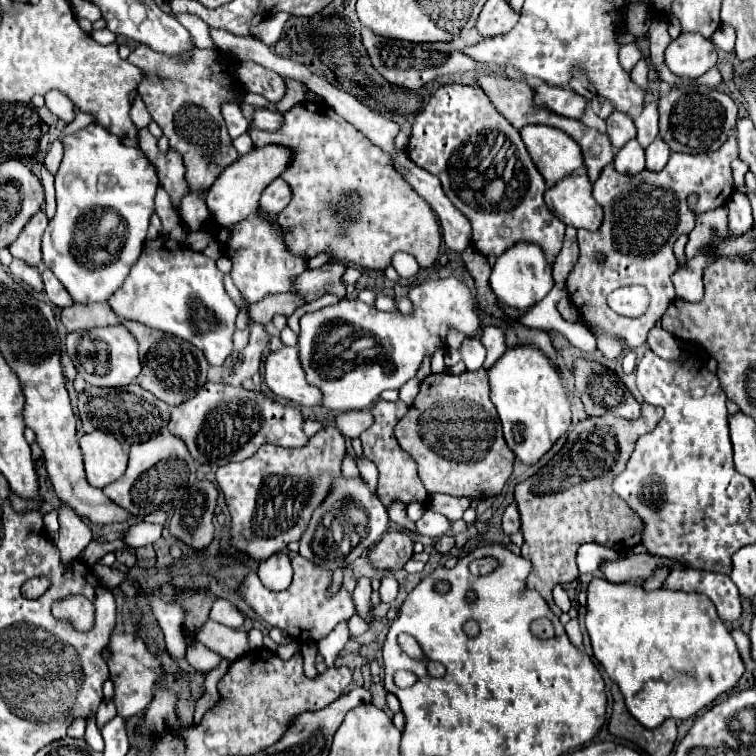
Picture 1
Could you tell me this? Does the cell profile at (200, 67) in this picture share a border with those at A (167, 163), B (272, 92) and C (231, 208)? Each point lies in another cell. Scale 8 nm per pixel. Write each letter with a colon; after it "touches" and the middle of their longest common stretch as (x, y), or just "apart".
A: touches (184, 173)
B: touches (236, 73)
C: touches (210, 185)

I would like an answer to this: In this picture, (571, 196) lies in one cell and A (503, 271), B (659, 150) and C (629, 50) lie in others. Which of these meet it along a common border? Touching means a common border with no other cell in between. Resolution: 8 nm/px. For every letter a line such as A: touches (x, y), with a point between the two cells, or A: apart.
A: apart
B: apart
C: apart

